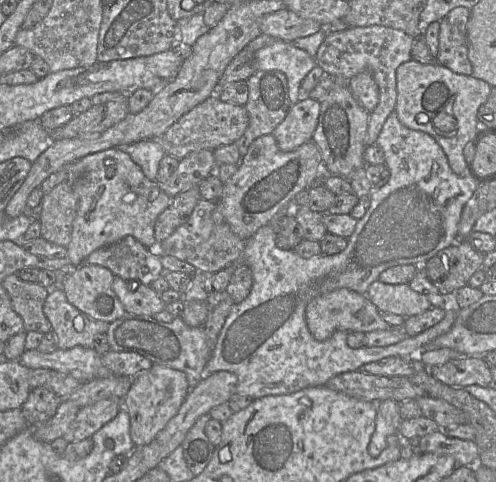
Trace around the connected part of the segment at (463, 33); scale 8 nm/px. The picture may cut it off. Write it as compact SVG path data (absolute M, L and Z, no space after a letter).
M460 6L453 8L439 21L437 62L462 75L472 75L472 65L468 58L467 23L469 16L470 10Z

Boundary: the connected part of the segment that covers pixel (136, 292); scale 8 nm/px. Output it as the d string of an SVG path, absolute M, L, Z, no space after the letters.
M115 275L113 290L127 313L153 317L156 313L166 310L166 304L150 285L141 282L130 285Z

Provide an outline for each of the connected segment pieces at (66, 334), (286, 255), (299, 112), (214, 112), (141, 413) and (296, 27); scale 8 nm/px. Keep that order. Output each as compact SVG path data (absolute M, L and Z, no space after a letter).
M61 287L50 289L43 312L51 324L59 349L92 348L95 336L106 333L108 329L106 322L95 320L73 306Z
M395 111L383 124L376 144L384 152L384 164L389 169L390 178L386 184L370 193L370 205L365 215L357 220L355 230L347 239L347 247L342 252L302 258L294 251L283 250L277 246L275 229L270 224L259 228L246 241L241 261L251 269L252 288L246 299L235 304L227 316L204 368L204 376L219 371L234 373L238 378L236 393L252 400L270 395L286 395L308 387L323 386L339 374L359 370L365 364L387 357L412 359L437 337L451 329L459 311L451 304L445 309L444 318L433 327L385 347L363 346L352 349L347 344L348 332L343 330L334 332L324 341L317 341L307 327L305 310L313 298L339 288L366 295L369 286L377 281L386 269L407 264L415 265L417 269L425 267L431 257L457 241L458 224L463 208L474 192L471 181L464 180L453 172L444 151L432 136L405 127Z
M311 97L293 104L284 120L272 133L279 149L291 152L312 141L319 114L320 102Z
M212 95L180 117L159 139L153 140L159 141L166 154L182 159L194 151L202 149L214 151L220 146L235 143L247 129L248 123L249 117L245 106L224 102L217 95Z
M153 365L132 379L129 391L123 399L123 406L130 418L130 436L135 446L147 445L164 429L173 418L189 392L184 372Z
M288 8L264 15L260 23L261 33L287 42L315 34L320 28L319 22L302 18Z

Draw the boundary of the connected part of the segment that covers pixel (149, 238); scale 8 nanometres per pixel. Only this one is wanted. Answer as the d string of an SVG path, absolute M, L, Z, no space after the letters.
M109 148L86 155L67 168L66 182L77 197L77 214L73 224L67 257L71 266L80 266L95 250L113 244L126 236L133 236L147 248L157 248L154 225L158 216L170 205L171 197L157 181L149 180L142 169L120 148Z

